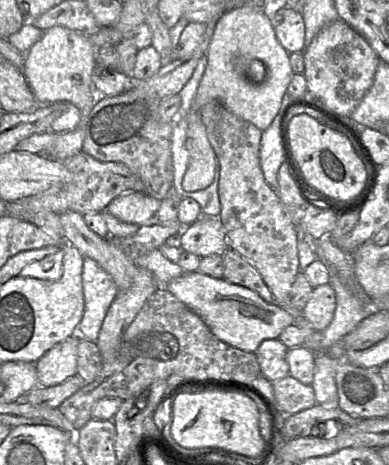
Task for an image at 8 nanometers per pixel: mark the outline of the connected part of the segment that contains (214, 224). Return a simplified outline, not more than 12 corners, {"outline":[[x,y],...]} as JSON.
{"outline":[[202,215],[177,234],[201,258],[229,248],[219,216]]}

